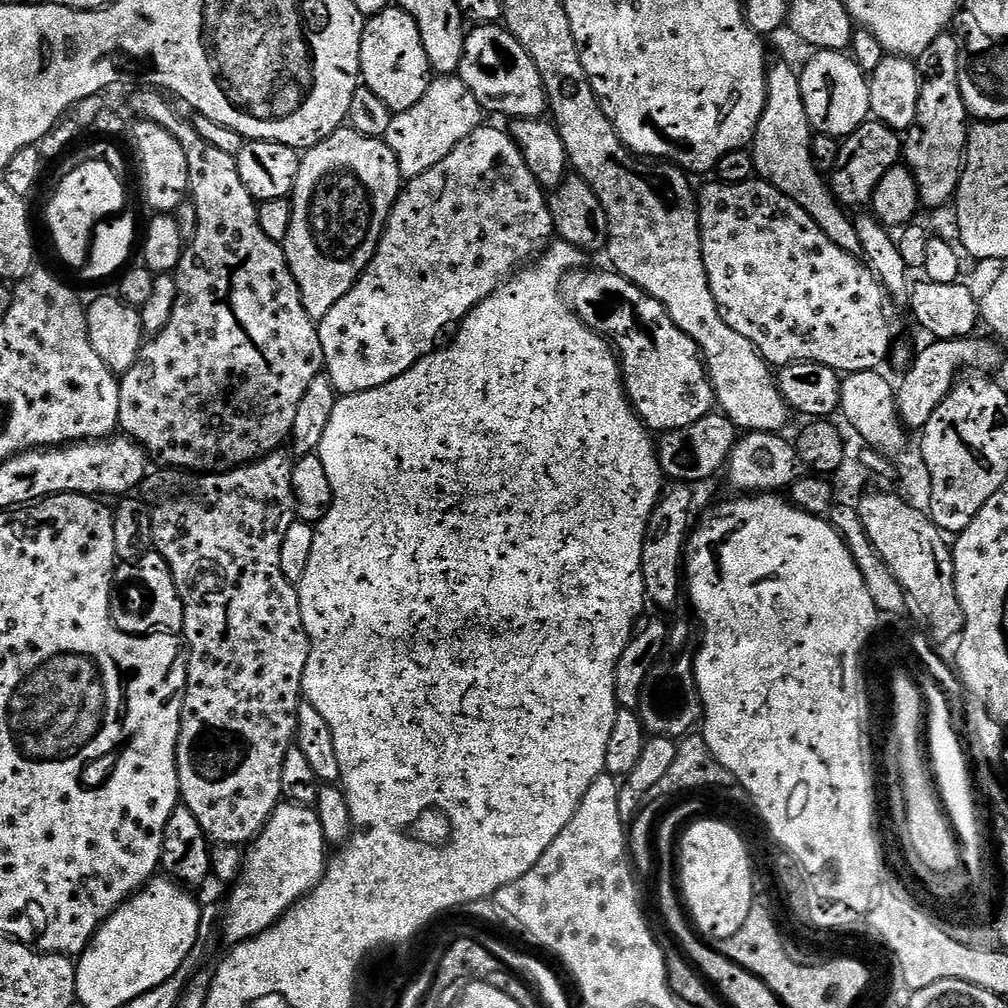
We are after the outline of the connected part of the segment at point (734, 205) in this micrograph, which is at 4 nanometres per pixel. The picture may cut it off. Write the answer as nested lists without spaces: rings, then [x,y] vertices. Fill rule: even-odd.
[[[751,178],[741,184],[716,182],[699,189],[698,211],[702,258],[714,302],[726,326],[750,341],[769,366],[809,360],[847,374],[875,372],[887,356],[889,359],[894,343],[884,309],[884,285],[859,255],[830,242],[802,206],[765,180]]]

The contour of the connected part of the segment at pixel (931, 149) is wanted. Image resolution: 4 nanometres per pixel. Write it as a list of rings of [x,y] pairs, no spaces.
[[[941,34],[922,50],[922,54],[915,57],[914,63],[920,76],[920,93],[918,94],[918,108],[916,123],[910,127],[902,140],[902,160],[912,172],[916,185],[920,191],[920,203],[925,209],[933,210],[947,205],[956,195],[956,188],[960,184],[960,176],[964,173],[964,154],[968,150],[968,129],[970,117],[968,107],[960,93],[960,58],[962,44],[955,35]]]

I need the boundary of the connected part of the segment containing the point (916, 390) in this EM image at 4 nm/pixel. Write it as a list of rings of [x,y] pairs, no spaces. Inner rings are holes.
[[[965,338],[962,340],[933,339],[920,353],[911,357],[910,363],[903,369],[904,377],[896,388],[896,408],[900,412],[900,422],[905,429],[922,430],[926,422],[930,422],[932,412],[950,394],[956,385],[958,377],[965,370],[996,370],[1000,367],[1002,352],[1001,345],[988,340]],[[963,368],[968,368],[964,369]],[[961,371],[961,372],[960,372]],[[960,372],[960,373],[959,373]]]

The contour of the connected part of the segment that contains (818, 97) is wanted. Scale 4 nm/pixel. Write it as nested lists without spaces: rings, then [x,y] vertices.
[[[820,50],[812,55],[816,56],[809,58],[805,68],[799,69],[802,102],[806,106],[808,123],[821,136],[846,137],[869,119],[869,77],[859,68],[851,55],[844,52]]]

